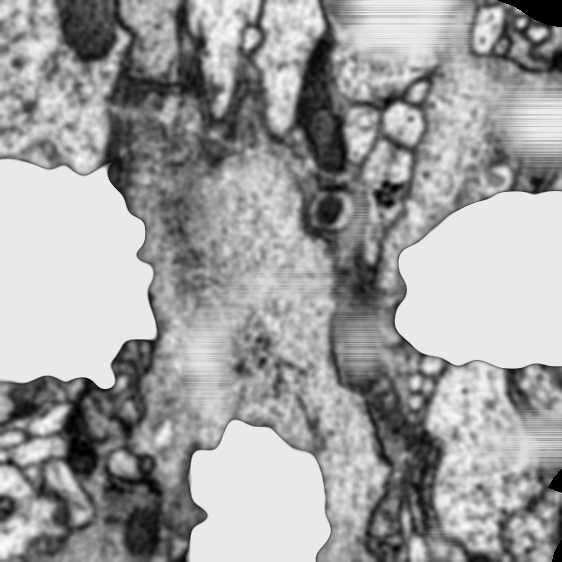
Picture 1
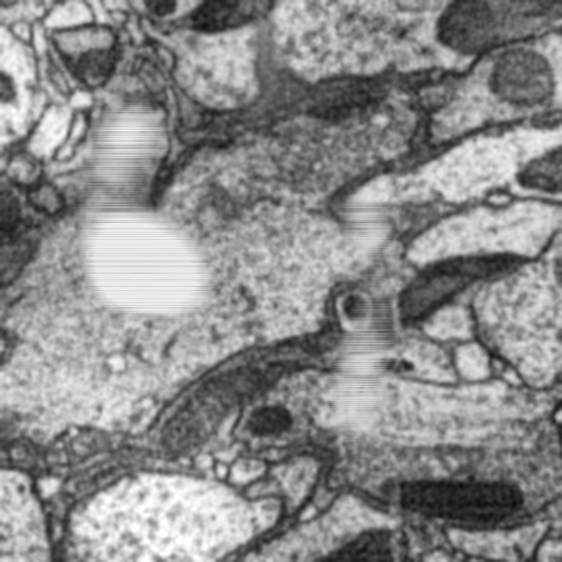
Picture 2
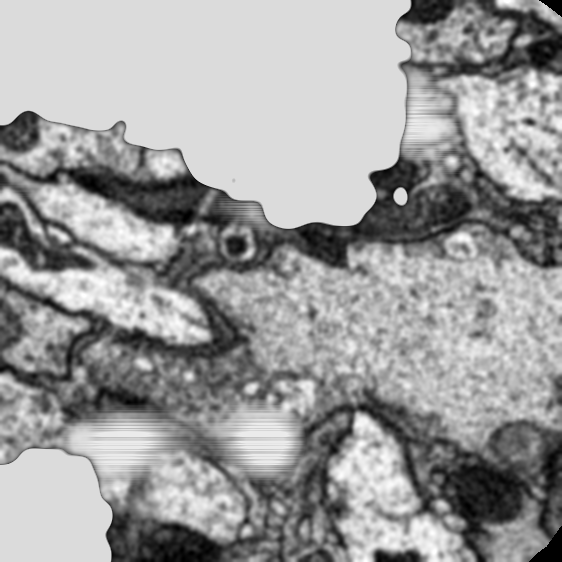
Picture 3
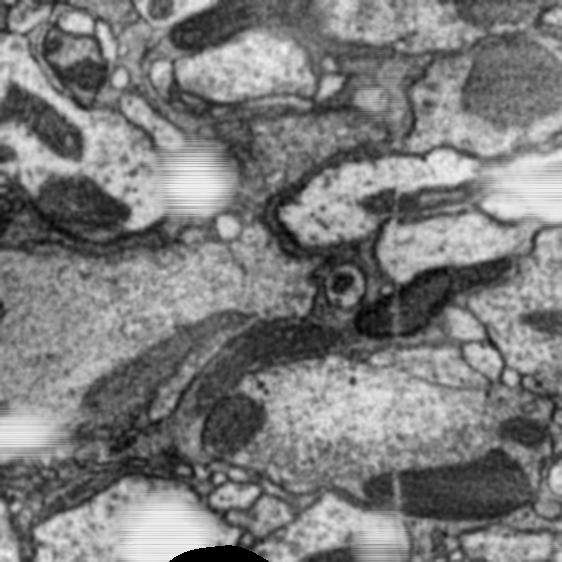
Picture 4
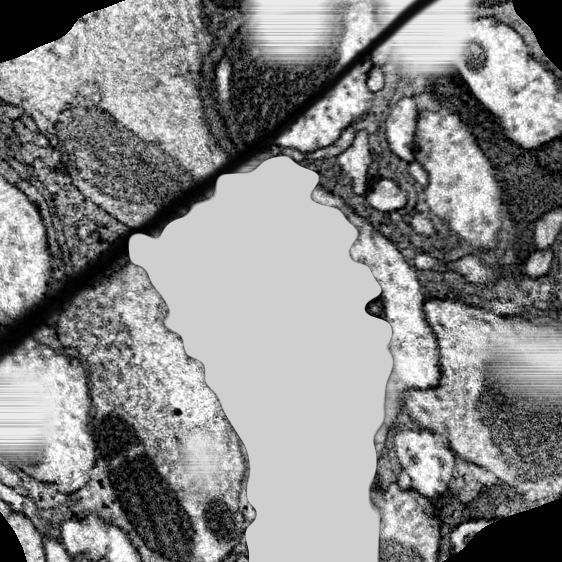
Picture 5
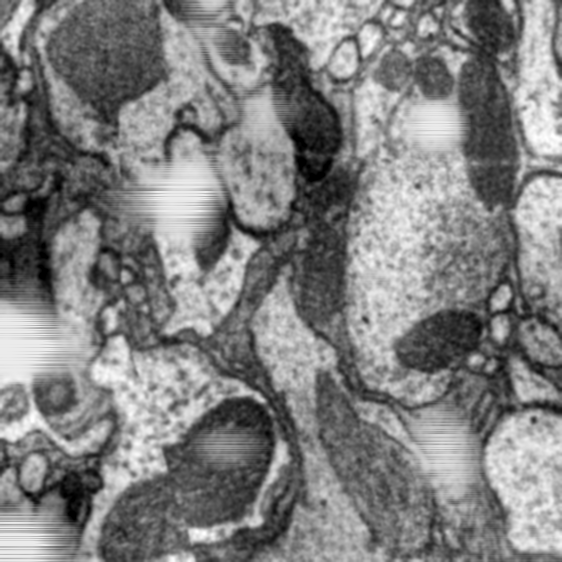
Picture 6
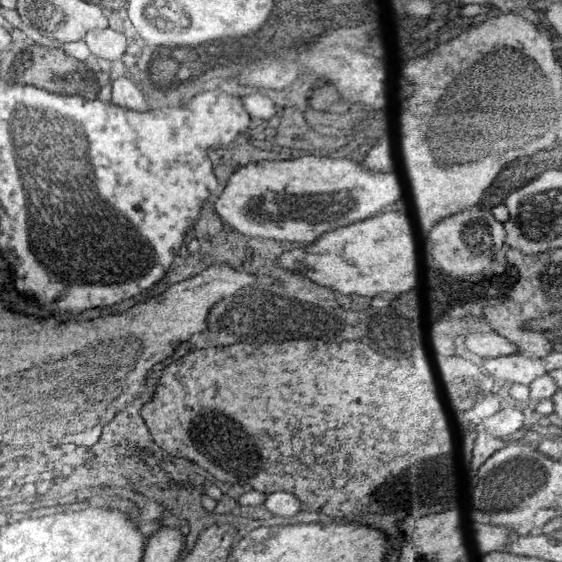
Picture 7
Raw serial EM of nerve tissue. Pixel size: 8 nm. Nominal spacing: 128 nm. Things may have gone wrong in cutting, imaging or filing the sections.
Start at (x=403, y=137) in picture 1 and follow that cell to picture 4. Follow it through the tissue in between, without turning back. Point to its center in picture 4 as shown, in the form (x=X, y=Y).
(x=487, y=360)

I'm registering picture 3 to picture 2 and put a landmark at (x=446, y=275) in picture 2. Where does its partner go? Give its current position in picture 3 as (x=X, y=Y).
(x=143, y=204)

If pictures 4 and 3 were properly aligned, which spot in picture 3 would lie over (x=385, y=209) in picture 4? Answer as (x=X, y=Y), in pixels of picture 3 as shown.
(x=155, y=293)

